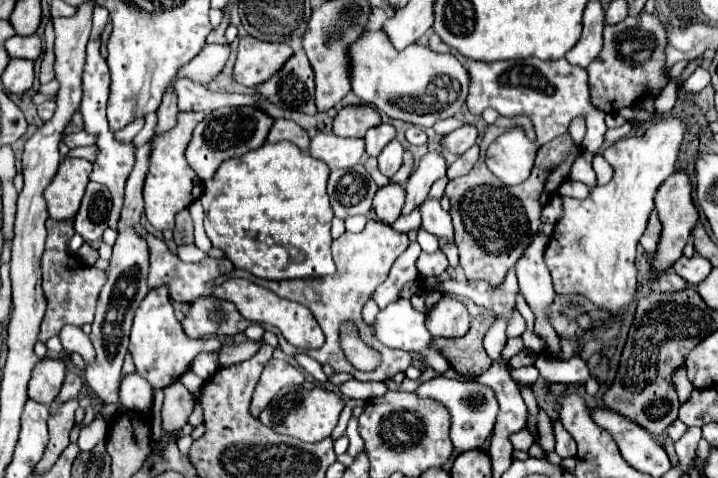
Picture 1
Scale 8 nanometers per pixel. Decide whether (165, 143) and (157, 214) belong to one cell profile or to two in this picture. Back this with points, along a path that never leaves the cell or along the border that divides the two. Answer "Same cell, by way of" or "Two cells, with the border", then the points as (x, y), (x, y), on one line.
Same cell, by way of (166, 184)

